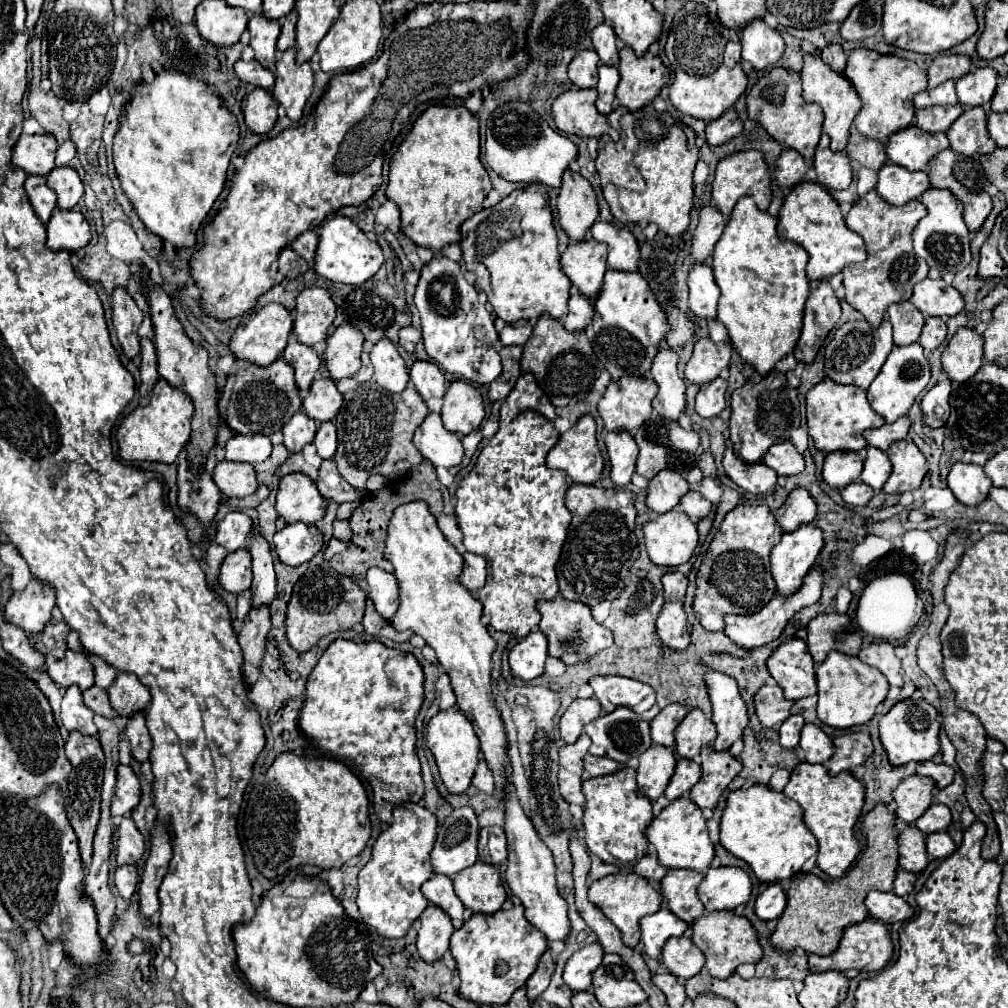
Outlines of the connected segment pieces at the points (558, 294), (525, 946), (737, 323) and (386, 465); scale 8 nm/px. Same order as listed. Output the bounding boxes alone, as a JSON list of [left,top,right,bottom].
[[460,184,572,346],[450,906,548,1004],[688,196,810,376],[334,382,428,492]]

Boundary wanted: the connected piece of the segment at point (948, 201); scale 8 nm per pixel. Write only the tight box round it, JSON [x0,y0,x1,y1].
[914,188,970,274]

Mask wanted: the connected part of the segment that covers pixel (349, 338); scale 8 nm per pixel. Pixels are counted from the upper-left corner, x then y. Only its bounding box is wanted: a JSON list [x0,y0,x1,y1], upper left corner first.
[324,326,364,382]

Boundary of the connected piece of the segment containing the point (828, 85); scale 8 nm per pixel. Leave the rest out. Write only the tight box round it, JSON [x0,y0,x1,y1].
[800,54,862,152]

